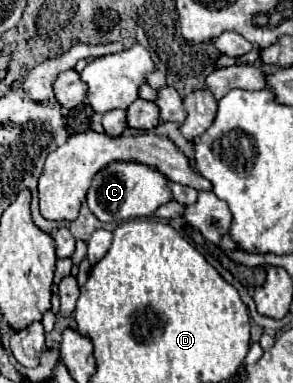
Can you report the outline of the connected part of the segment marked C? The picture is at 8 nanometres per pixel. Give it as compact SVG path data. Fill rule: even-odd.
M112 163L100 173L94 175L92 185L86 193L88 209L100 219L100 221L128 221L136 217L150 217L154 211L168 203L172 199L170 189L166 187L166 177L156 171L154 167L140 165L140 163Z

